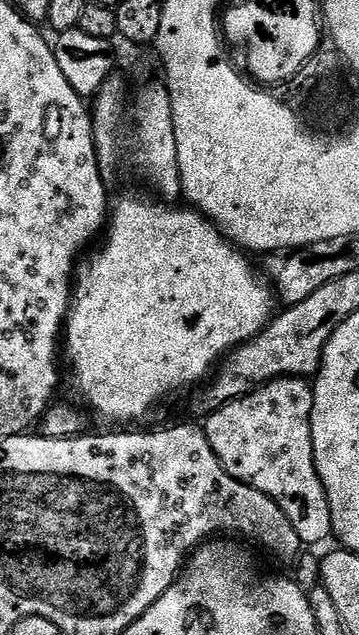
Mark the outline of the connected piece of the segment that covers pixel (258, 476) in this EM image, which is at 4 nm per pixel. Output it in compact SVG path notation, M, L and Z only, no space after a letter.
M304 377L268 381L246 397L235 399L204 418L203 428L221 466L236 481L263 491L291 519L302 546L321 545L333 537L327 491L317 474L311 415L313 387Z

